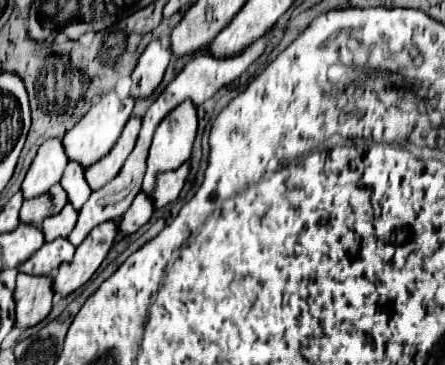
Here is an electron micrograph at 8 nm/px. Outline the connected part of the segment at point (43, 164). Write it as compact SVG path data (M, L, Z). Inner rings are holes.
M48 139L40 145L24 181L22 181L22 195L24 199L34 199L44 195L52 185L60 183L60 175L68 165L60 139Z

